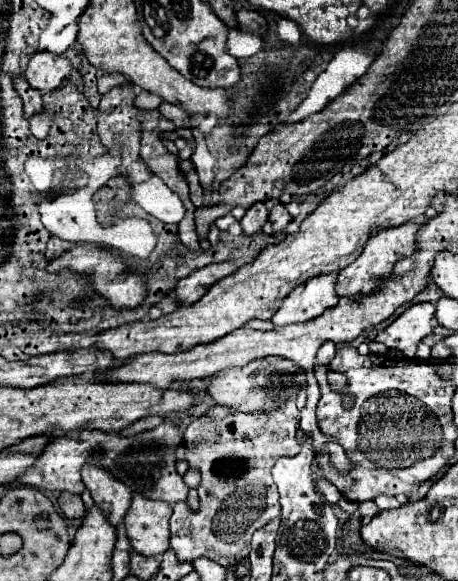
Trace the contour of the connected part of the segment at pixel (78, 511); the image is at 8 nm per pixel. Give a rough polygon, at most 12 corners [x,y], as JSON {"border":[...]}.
{"border":[[62,493],[58,503],[68,519],[84,515],[82,499]]}

